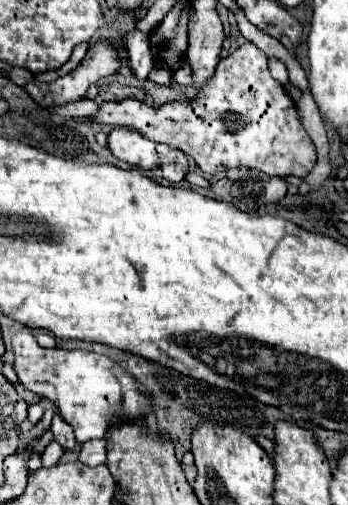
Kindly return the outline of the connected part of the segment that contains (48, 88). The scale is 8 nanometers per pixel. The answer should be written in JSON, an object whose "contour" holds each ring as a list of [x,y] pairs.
{"contour":[[[96,41],[96,43],[86,51],[86,57],[82,59],[82,63],[80,63],[72,73],[68,73],[68,75],[56,79],[54,83],[32,81],[32,83],[28,83],[24,89],[30,93],[30,97],[36,101],[36,105],[40,105],[42,109],[60,107],[60,105],[66,105],[66,103],[70,103],[70,101],[86,99],[86,93],[88,93],[88,87],[90,87],[90,85],[94,85],[100,77],[114,75],[118,69],[120,69],[120,55],[118,55],[118,51],[114,49],[114,45],[108,43],[108,41]]]}

